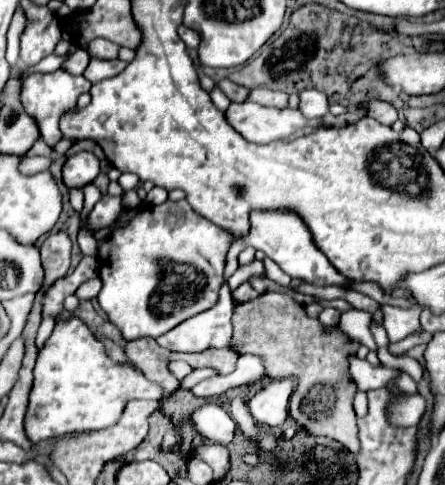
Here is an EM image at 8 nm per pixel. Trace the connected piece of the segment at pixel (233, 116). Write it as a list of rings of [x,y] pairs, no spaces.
[[[248,100],[240,104],[232,102],[224,116],[244,140],[254,144],[268,144],[272,140],[290,138],[300,128],[312,128],[312,124],[320,124],[320,120],[304,118],[298,110],[276,110]]]

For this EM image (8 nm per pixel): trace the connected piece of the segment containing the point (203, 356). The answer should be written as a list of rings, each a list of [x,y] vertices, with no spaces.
[[[230,348],[226,350],[208,350],[208,352],[185,353],[183,356],[192,368],[209,367],[215,369],[219,375],[232,373],[236,368],[236,358]]]

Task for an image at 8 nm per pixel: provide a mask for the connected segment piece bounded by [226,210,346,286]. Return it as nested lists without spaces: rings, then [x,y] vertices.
[[[252,210],[248,234],[240,236],[240,240],[236,240],[228,252],[226,278],[230,278],[234,274],[234,262],[238,260],[238,254],[248,244],[256,250],[262,250],[268,258],[272,258],[292,278],[302,278],[302,280],[316,284],[316,286],[326,286],[326,284],[344,286],[346,284],[346,278],[330,264],[326,254],[320,252],[320,248],[316,246],[316,242],[312,238],[312,232],[306,226],[306,222],[294,210]]]

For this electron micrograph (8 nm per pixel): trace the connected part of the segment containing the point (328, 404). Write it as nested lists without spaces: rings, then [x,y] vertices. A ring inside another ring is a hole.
[[[268,292],[254,304],[240,304],[234,310],[232,350],[238,354],[258,354],[272,380],[296,378],[298,386],[290,396],[290,418],[314,436],[328,436],[358,454],[358,428],[352,398],[358,392],[348,372],[348,358],[356,354],[360,342],[346,338],[340,326],[328,328],[318,318],[308,318],[304,306],[288,294]]]

